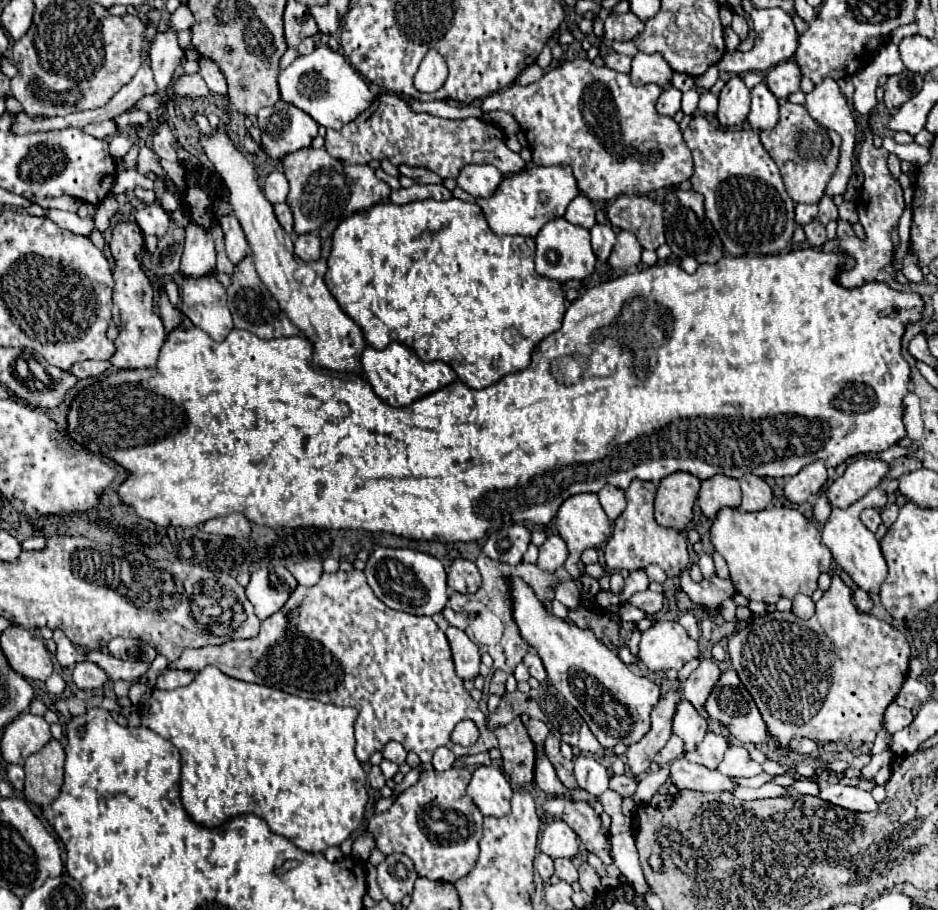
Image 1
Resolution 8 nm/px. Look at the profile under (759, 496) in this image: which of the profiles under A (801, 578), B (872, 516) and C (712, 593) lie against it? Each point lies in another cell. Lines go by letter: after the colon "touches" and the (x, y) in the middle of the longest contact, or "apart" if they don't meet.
A: touches (754, 510)
B: apart
C: apart

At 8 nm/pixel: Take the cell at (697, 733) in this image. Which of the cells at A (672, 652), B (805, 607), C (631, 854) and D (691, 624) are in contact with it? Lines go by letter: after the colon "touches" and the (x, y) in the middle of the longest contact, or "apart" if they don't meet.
A: apart
B: apart
C: apart
D: apart

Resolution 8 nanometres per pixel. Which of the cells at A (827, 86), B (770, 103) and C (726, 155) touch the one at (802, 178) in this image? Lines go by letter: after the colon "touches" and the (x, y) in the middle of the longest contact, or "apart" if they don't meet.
A: touches (829, 130)
B: touches (777, 121)
C: touches (777, 168)

